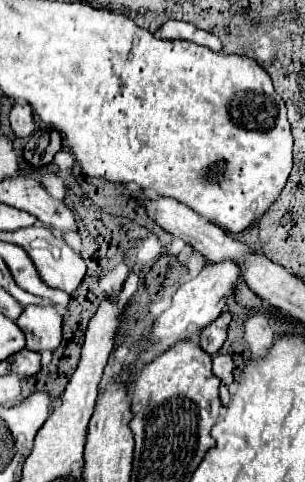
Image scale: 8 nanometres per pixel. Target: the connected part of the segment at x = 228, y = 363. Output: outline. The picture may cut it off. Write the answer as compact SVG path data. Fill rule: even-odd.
M216 354L212 360L214 360L214 374L222 380L220 400L226 406L230 400L230 386L234 382L234 368L236 366L234 366L234 360L230 354Z

